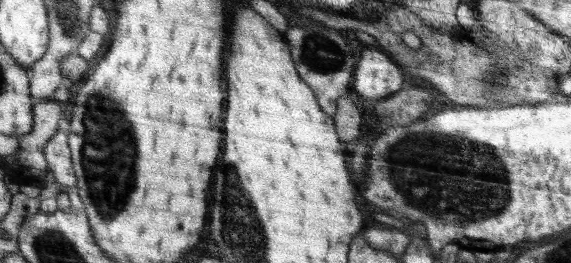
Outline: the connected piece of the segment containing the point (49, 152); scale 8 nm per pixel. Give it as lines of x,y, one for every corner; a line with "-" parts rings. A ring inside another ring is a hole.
62,117
59,121
58,131
50,138
44,146
45,158
54,175
54,181
63,187
76,185
73,163
71,160
71,149
67,137
69,136
68,117

